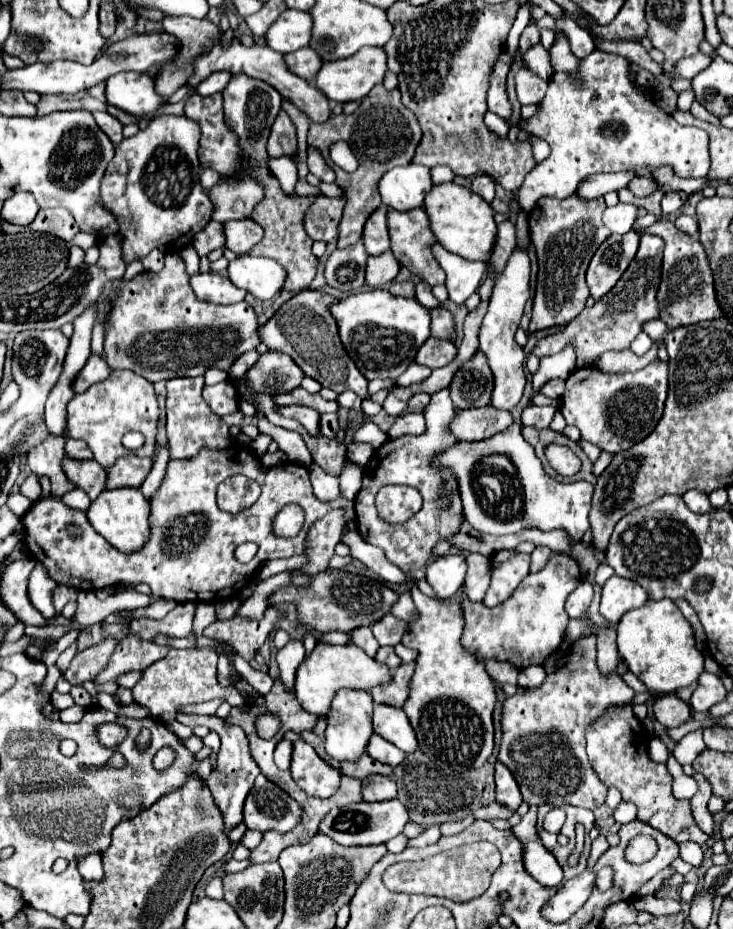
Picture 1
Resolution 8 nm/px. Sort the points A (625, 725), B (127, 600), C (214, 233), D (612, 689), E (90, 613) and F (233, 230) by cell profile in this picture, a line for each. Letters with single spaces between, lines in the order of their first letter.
A
B E
C
D
F

